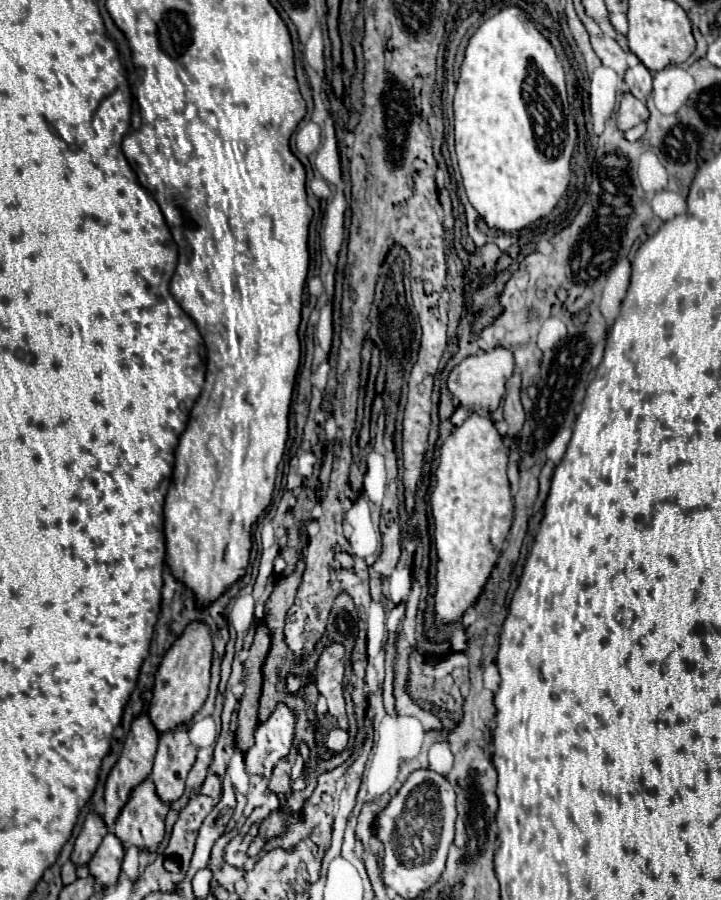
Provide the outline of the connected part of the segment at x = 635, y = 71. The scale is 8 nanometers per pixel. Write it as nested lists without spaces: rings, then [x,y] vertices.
[[[641,63],[635,67],[629,67],[625,73],[625,83],[627,83],[629,91],[641,101],[645,101],[651,95],[651,89],[653,89],[651,81],[653,81],[651,71]]]

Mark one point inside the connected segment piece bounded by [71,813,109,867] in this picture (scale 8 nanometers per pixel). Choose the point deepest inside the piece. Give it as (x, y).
(94, 830)

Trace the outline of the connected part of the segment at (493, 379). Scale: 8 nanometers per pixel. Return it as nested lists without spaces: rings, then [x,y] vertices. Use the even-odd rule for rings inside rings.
[[[495,347],[491,351],[479,353],[479,355],[471,355],[467,359],[463,359],[459,363],[459,369],[455,367],[449,373],[447,379],[447,389],[451,393],[453,399],[457,399],[457,407],[465,407],[469,411],[485,411],[485,413],[493,413],[505,393],[505,383],[507,379],[513,375],[513,355],[503,349],[503,347]]]

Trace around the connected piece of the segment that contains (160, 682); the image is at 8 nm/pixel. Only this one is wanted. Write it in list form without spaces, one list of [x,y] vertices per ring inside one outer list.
[[[191,623],[183,637],[175,641],[175,645],[165,653],[157,677],[153,699],[149,703],[149,719],[157,733],[173,731],[181,725],[187,725],[191,717],[203,707],[209,691],[209,669],[211,669],[211,629],[205,623]]]

